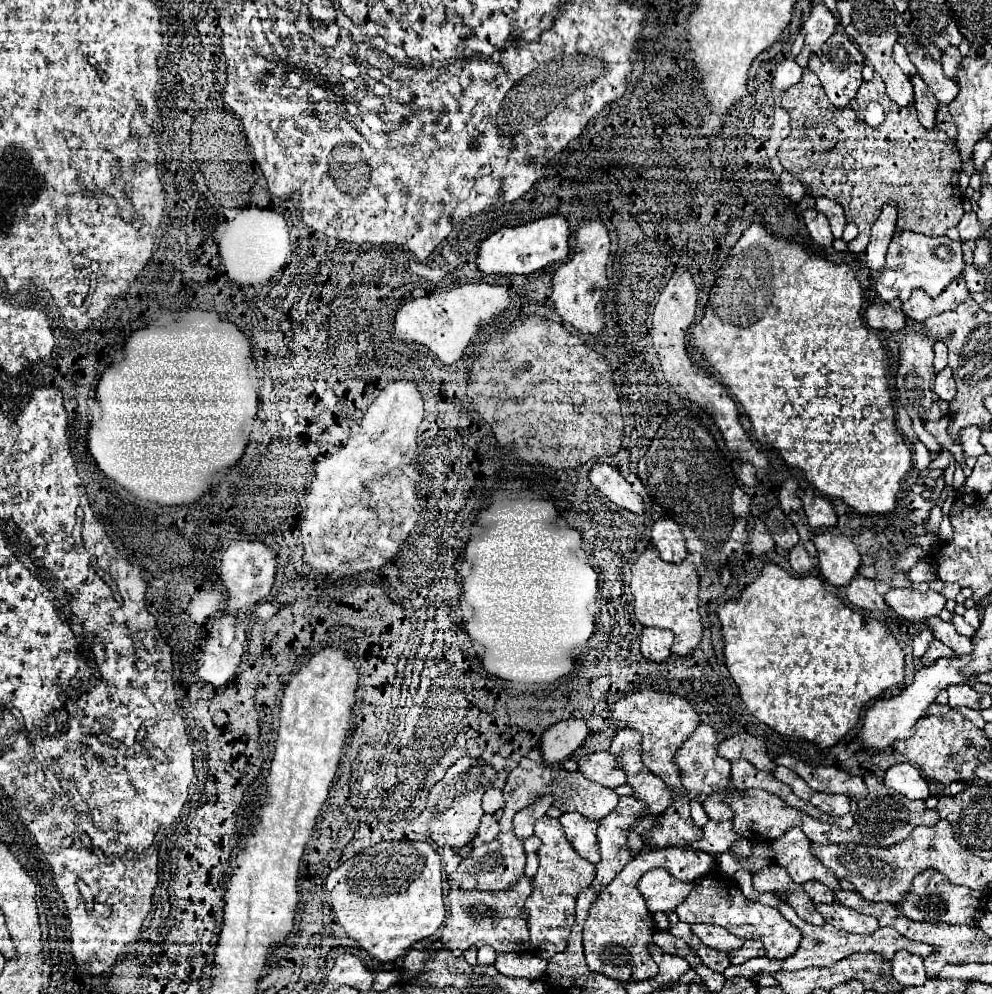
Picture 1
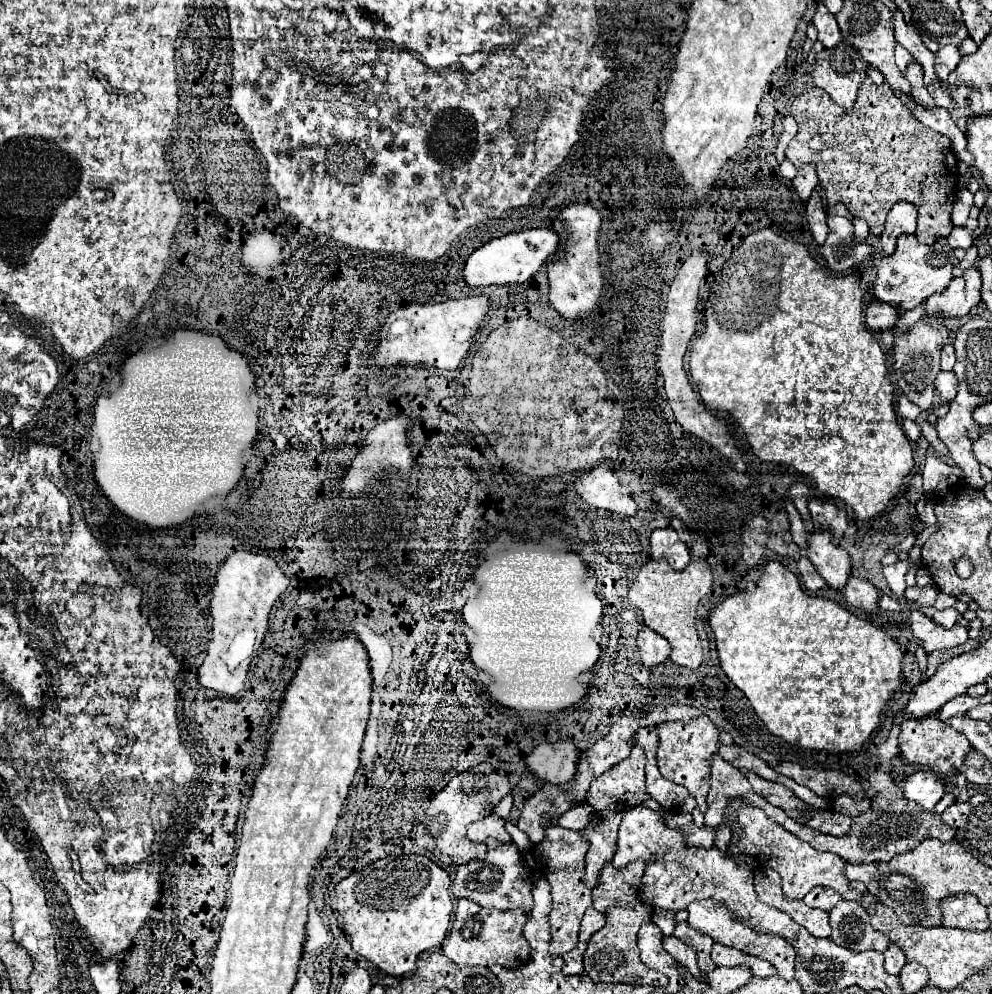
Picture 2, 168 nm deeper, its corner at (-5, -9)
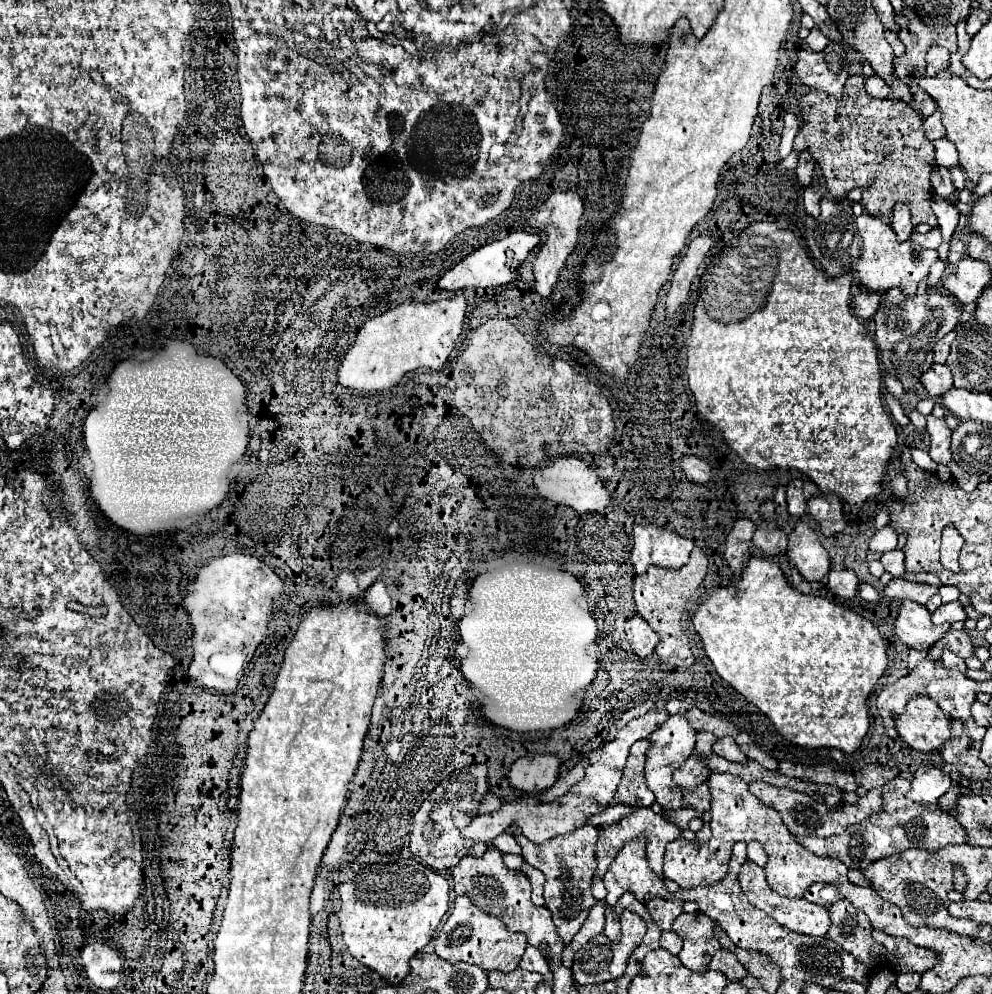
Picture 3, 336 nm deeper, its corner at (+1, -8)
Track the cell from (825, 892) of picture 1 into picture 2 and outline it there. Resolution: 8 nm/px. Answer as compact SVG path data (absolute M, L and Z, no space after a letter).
M815 886L815 888L803 898L803 902L805 902L807 906L811 906L811 908L821 908L821 910L825 910L825 912L829 912L839 900L841 900L841 896L839 896L835 890L827 888L827 886Z

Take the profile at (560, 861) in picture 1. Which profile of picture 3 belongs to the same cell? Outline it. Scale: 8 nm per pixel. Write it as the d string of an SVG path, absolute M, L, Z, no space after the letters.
M583 825L571 833L557 835L539 845L529 841L525 835L517 835L517 841L523 847L525 861L545 875L545 905L553 915L557 935L565 945L569 945L573 935L583 925L589 909L597 903L591 895L591 879L597 867L595 863L597 829L591 825Z

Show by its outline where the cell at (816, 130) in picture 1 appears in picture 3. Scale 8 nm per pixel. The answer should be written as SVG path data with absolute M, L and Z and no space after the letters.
M851 75L845 83L845 91L841 99L831 99L825 91L811 89L807 95L799 99L801 109L801 129L793 141L793 151L807 151L815 163L821 167L823 177L827 181L827 189L833 199L841 199L847 195L849 189L859 187L863 189L861 205L869 215L889 219L891 207L897 201L903 201L913 217L913 227L919 223L927 223L931 227L937 227L937 217L931 209L931 197L935 195L933 185L929 181L931 171L935 169L935 151L933 141L929 141L921 129L925 117L917 111L913 111L903 101L893 99L877 99L865 91L865 77L863 75Z

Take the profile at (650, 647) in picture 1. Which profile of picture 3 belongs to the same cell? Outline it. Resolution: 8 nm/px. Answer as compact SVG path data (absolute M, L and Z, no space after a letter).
M633 615L633 619L629 619L629 623L625 623L625 635L629 635L629 643L633 651L641 657L647 657L655 651L659 636L655 633L643 619L639 619L639 615Z

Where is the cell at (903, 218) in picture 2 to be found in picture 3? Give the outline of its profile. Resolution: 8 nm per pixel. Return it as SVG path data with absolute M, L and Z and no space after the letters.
M897 203L893 207L893 215L891 215L891 229L895 231L897 239L899 241L907 241L913 233L913 227L911 227L911 215L909 215L909 209L905 207L905 203Z

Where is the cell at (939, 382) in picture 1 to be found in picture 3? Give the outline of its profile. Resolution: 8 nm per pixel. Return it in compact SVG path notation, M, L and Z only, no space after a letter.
M933 363L931 369L925 375L921 375L921 383L931 397L941 399L953 387L953 375L947 365Z

